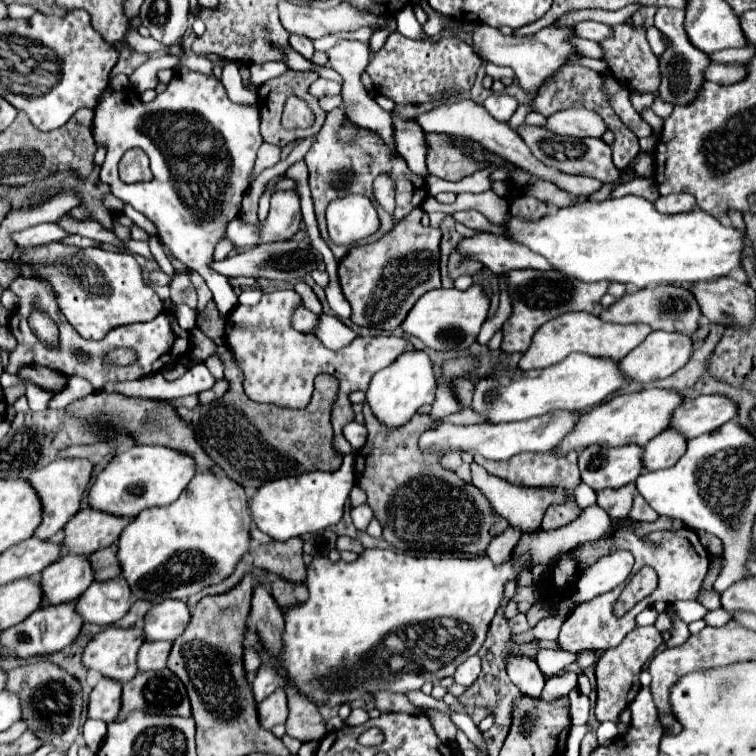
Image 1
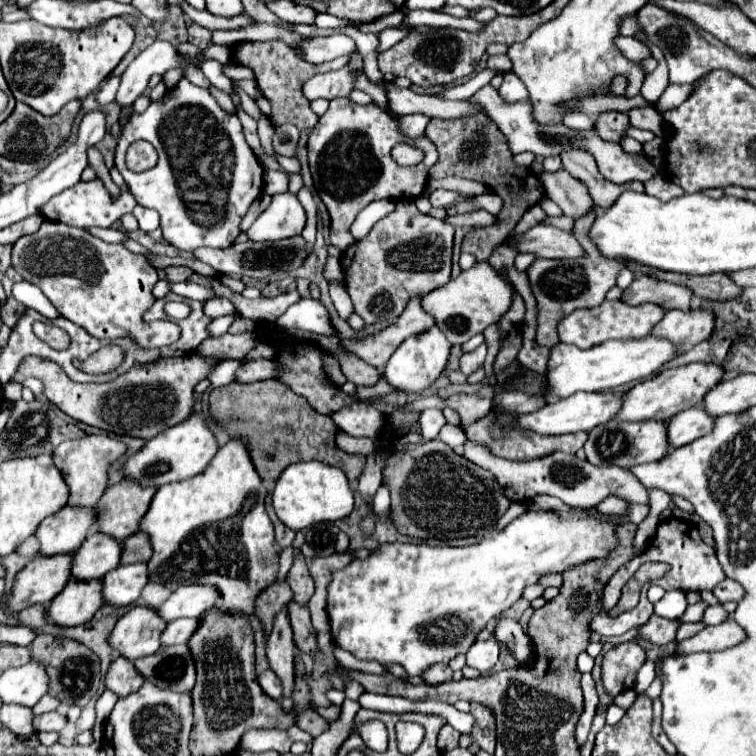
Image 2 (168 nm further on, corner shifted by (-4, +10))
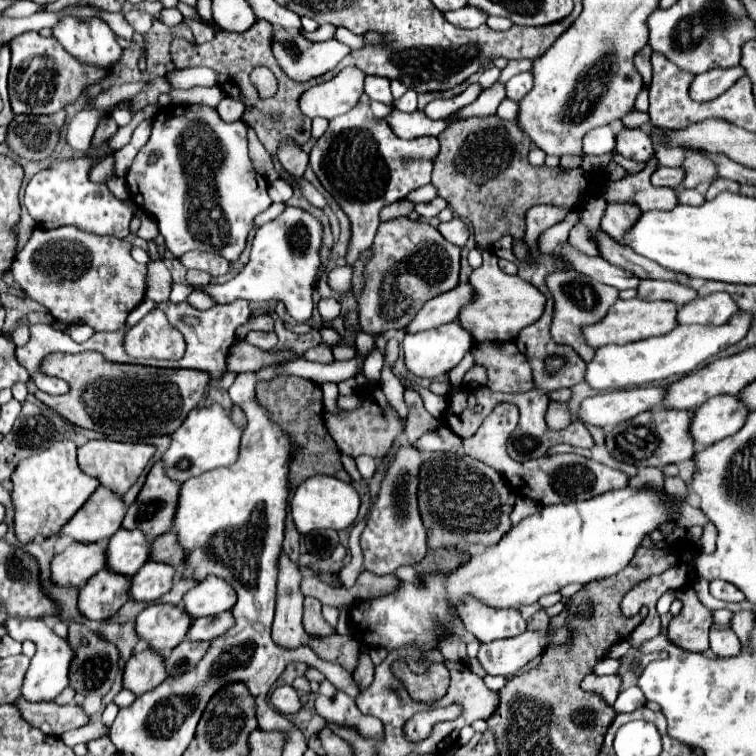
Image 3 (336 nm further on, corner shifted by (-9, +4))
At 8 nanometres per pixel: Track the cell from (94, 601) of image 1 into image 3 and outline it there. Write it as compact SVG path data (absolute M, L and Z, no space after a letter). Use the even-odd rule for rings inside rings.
M145 562L137 574L131 576L129 598L135 602L155 602L171 590L175 568L161 562Z

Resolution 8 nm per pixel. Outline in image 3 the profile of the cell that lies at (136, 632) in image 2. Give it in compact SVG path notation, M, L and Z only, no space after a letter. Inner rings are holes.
M151 604L137 616L135 632L153 652L167 654L185 638L189 624L191 620L185 616L183 608L171 604Z

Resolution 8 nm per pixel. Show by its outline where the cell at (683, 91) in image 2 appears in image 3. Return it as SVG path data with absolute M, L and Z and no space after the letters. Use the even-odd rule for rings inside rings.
M741 66L713 68L713 70L693 78L693 82L689 86L689 96L693 96L695 102L709 102L709 100L721 96L721 92L725 92L741 76L745 76L745 70Z

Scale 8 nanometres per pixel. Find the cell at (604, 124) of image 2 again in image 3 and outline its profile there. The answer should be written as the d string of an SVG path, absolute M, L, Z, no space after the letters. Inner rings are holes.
M623 126L621 132L615 138L617 146L615 150L619 154L623 154L629 160L635 162L647 162L649 156L653 154L653 144L651 144L651 136L641 130L641 128L627 128Z

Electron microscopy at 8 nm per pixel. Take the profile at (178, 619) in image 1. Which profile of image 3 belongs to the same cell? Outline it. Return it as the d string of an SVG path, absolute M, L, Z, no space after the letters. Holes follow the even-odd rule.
M209 576L209 580L197 584L183 596L183 610L189 618L215 616L233 608L235 600L237 596L233 594L233 588L225 584L225 580Z

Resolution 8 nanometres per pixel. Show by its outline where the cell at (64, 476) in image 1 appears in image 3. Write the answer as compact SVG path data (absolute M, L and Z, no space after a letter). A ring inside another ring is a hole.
M89 440L77 450L77 464L87 474L93 476L101 486L109 488L113 494L123 496L131 484L139 478L149 458L155 454L155 448L149 444L123 444L113 440Z

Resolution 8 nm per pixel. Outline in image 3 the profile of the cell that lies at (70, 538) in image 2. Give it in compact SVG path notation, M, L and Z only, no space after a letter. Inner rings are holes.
M99 486L61 528L61 534L81 544L105 542L121 528L125 508L127 506L119 496L113 496L113 492Z

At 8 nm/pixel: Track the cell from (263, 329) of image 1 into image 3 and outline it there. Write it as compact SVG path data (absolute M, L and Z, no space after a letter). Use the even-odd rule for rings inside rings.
M459 284L451 292L445 292L441 296L435 296L433 300L427 300L423 308L417 312L417 316L411 320L411 324L405 328L405 332L417 334L417 332L453 322L457 318L461 304L467 304L471 296L473 296L473 290L469 288L469 284Z

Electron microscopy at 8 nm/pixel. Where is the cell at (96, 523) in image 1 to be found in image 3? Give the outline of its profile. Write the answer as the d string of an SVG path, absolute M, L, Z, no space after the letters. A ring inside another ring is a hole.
M155 462L145 478L137 500L127 506L127 514L121 526L127 530L141 530L147 540L153 540L171 530L179 486L181 484L165 476L163 464Z

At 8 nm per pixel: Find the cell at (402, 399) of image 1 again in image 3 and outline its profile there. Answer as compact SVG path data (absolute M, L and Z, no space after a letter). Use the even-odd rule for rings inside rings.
M449 322L439 328L419 332L415 336L405 336L403 340L405 366L413 376L433 380L447 374L451 368L455 368L471 346L473 346L473 338L469 338L469 332L463 332L463 328L457 322Z

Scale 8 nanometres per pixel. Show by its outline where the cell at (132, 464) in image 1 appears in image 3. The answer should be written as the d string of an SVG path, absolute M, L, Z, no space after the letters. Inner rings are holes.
M213 404L213 406L195 408L193 412L189 412L187 420L171 436L171 446L161 458L161 462L165 464L165 474L175 482L187 482L189 478L201 476L203 472L209 472L213 468L229 466L237 460L239 440L241 440L241 430L231 422L229 414L225 414L221 406ZM183 458L189 460L189 468L179 470L177 462Z

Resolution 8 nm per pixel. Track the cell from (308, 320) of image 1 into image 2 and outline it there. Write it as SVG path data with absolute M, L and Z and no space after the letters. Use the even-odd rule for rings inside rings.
M212 280L212 288L222 298L232 300L232 304L240 310L240 316L256 320L256 322L270 322L270 324L274 324L286 312L286 308L300 298L300 294L296 290L288 290L286 294L276 296L276 298L264 298L264 296L260 296L256 300L248 300L242 294L232 292L228 286L220 284L220 280Z

